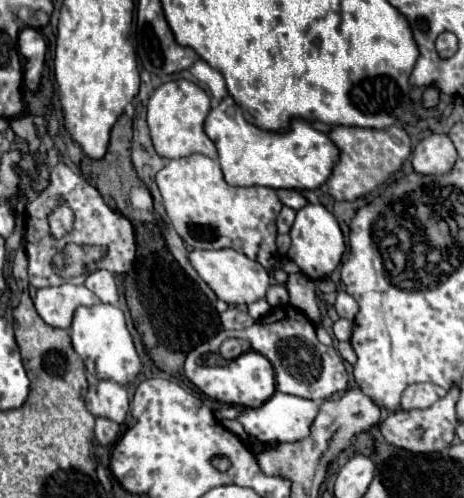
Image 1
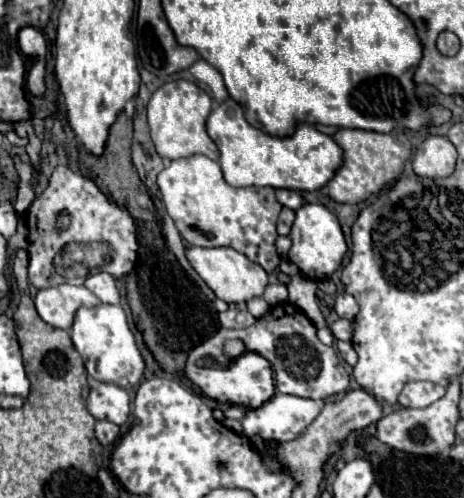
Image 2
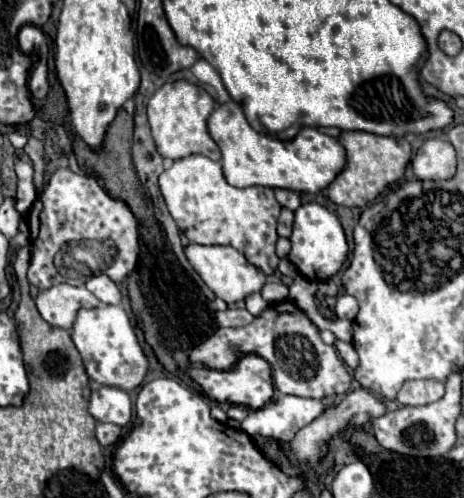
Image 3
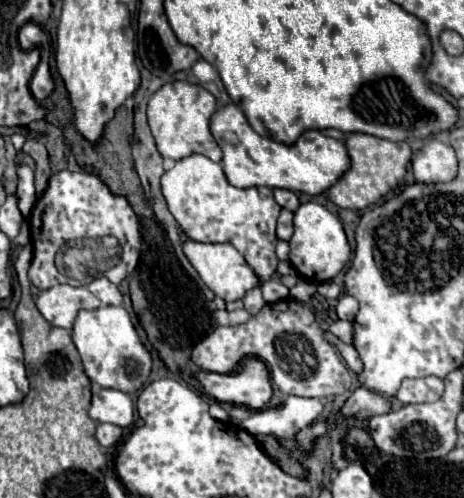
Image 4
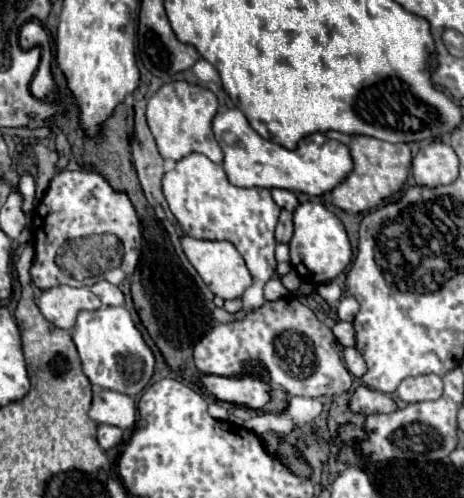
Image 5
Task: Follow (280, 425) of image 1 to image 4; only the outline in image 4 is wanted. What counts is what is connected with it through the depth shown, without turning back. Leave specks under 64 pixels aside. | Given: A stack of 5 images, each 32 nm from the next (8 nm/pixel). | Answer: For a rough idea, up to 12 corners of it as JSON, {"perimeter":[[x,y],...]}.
{"perimeter":[[286,396],[242,422],[250,434],[290,438],[324,410],[316,398]]}

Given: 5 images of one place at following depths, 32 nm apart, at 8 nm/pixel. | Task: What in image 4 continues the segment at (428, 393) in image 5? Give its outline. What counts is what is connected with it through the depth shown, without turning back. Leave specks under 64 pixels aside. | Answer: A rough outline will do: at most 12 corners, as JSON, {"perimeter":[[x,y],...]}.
{"perimeter":[[436,376],[408,378],[396,398],[402,404],[434,402],[444,382]]}

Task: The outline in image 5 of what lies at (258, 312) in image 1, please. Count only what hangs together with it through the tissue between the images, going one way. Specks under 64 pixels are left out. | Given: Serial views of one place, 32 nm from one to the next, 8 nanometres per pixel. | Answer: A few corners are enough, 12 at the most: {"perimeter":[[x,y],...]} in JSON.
{"perimeter":[[190,154],[164,174],[182,232],[228,240],[264,302],[276,270],[280,208],[266,188],[238,188]]}

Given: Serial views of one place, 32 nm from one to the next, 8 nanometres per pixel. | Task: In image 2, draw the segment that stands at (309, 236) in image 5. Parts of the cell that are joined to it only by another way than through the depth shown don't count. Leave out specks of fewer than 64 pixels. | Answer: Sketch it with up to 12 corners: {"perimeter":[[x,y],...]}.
{"perimeter":[[322,204],[296,210],[288,258],[306,278],[332,276],[348,252]]}

